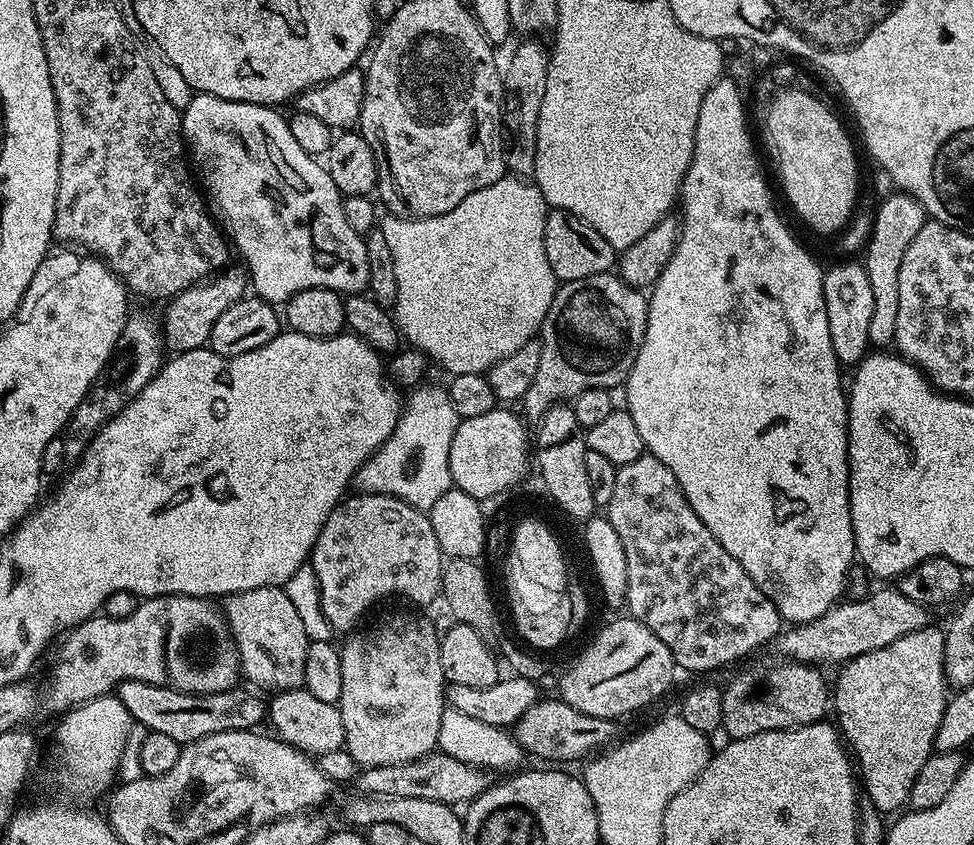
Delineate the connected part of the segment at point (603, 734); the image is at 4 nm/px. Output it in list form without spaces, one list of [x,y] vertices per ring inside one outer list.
[[[540,698],[537,699],[534,706],[530,706],[530,710],[526,710],[526,714],[522,714],[522,718],[514,726],[514,735],[527,755],[529,752],[530,755],[537,756],[540,760],[580,760],[591,748],[606,743],[615,734],[616,727],[617,725],[613,721],[594,718],[590,714],[582,714],[578,710],[574,710],[574,706],[570,706],[565,700]]]

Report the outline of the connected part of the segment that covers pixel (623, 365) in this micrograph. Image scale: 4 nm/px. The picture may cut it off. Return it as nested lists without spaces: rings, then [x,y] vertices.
[[[612,272],[594,274],[590,278],[563,281],[557,287],[550,310],[540,326],[538,339],[542,346],[542,363],[530,390],[526,390],[522,401],[523,415],[532,422],[539,421],[556,404],[571,402],[578,394],[591,388],[610,389],[627,381],[630,370],[638,358],[638,350],[644,341],[648,325],[649,297],[639,288],[632,288],[619,275]]]

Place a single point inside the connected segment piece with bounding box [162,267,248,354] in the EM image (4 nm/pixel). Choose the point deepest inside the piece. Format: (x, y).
(190, 318)

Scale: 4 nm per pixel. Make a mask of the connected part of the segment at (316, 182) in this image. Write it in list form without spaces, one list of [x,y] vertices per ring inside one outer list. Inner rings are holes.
[[[203,94],[193,95],[190,106],[186,106],[182,110],[182,127],[184,129],[184,138],[187,147],[190,149],[190,160],[193,165],[200,167],[199,179],[202,181],[202,188],[209,197],[210,195],[216,199],[215,211],[220,211],[219,219],[222,221],[222,228],[230,237],[231,243],[238,251],[244,255],[248,276],[251,285],[254,284],[253,291],[260,296],[261,299],[271,304],[284,304],[296,293],[302,290],[314,288],[328,288],[336,291],[343,291],[344,276],[353,276],[360,282],[367,281],[368,263],[366,262],[366,246],[364,245],[365,237],[361,233],[354,230],[354,226],[350,226],[350,222],[346,222],[346,214],[344,213],[344,200],[340,195],[338,186],[334,186],[334,178],[330,178],[327,167],[317,157],[306,154],[306,150],[302,150],[302,146],[298,146],[298,142],[290,134],[290,126],[287,119],[282,115],[279,116],[277,109],[272,106],[262,104],[243,104],[237,100],[223,100],[217,96],[205,96]],[[308,252],[308,260],[288,260],[288,256],[304,256]]]

